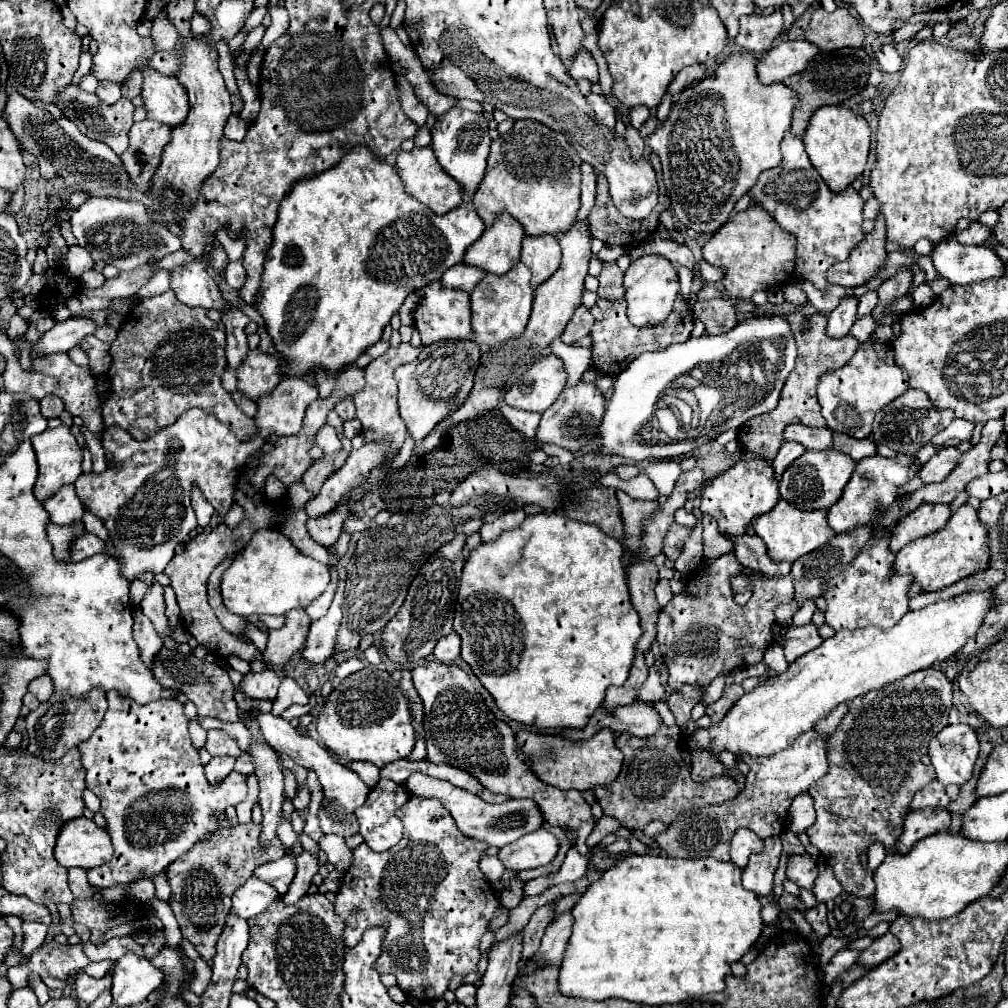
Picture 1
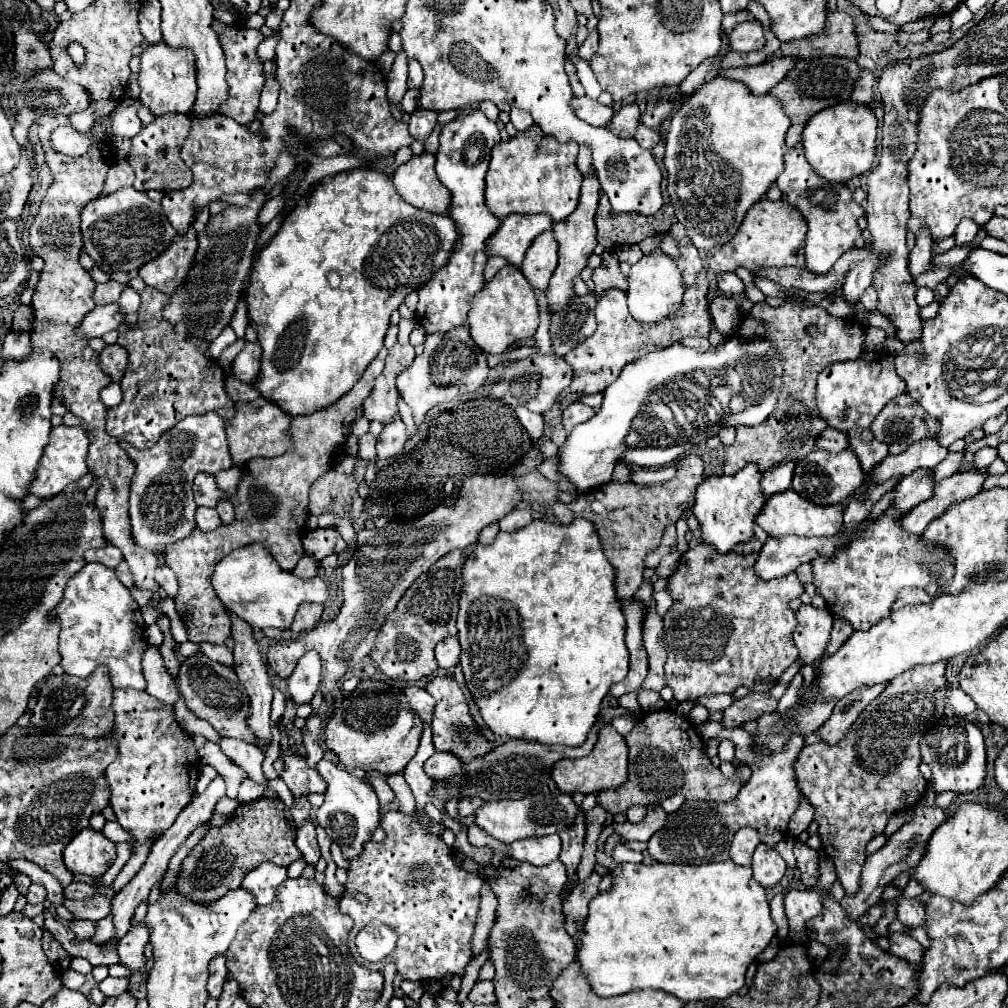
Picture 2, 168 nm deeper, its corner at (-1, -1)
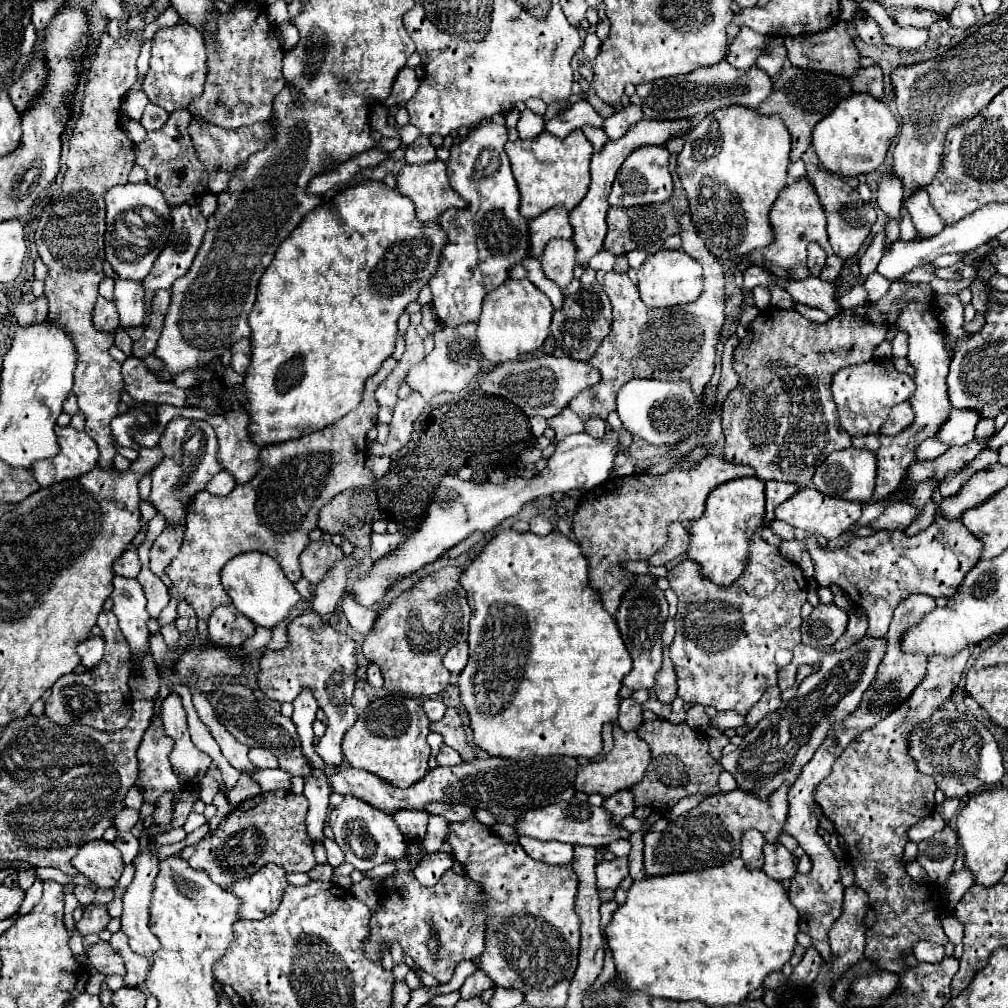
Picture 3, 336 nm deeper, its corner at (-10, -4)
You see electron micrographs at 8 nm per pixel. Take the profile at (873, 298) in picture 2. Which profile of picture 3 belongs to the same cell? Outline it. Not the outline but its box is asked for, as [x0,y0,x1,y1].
[865,272,889,302]

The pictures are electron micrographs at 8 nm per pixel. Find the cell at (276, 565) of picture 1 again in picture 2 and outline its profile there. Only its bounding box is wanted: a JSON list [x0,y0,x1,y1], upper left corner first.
[212,543,330,629]

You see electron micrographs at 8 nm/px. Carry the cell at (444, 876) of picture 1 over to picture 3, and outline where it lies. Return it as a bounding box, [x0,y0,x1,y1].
[363,854,485,982]

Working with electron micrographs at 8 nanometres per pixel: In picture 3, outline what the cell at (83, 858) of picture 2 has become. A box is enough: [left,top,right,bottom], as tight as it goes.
[73,840,123,888]

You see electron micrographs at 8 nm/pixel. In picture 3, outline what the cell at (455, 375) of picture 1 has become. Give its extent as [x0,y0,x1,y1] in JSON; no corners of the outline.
[405,322,483,402]

